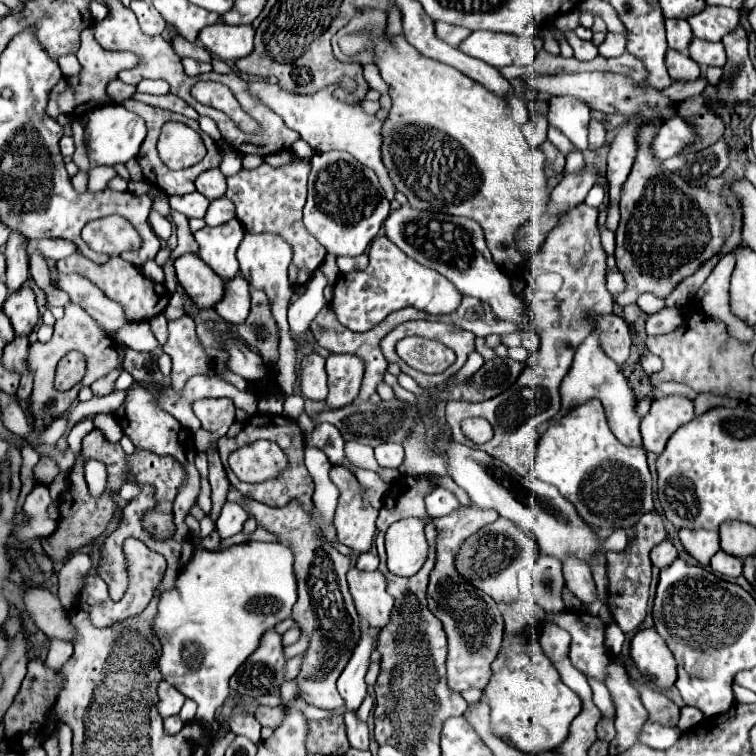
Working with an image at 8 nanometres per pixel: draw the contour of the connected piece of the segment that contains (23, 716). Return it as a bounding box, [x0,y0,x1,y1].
[4,659,62,739]

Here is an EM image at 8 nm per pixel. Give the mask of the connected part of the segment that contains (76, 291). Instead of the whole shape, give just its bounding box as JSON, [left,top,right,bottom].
[56,273,130,333]

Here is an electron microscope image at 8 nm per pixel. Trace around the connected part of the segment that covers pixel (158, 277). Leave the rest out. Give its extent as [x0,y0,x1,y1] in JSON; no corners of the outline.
[142,259,164,283]

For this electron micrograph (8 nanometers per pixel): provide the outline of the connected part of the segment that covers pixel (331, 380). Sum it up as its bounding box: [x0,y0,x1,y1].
[326,353,364,409]

